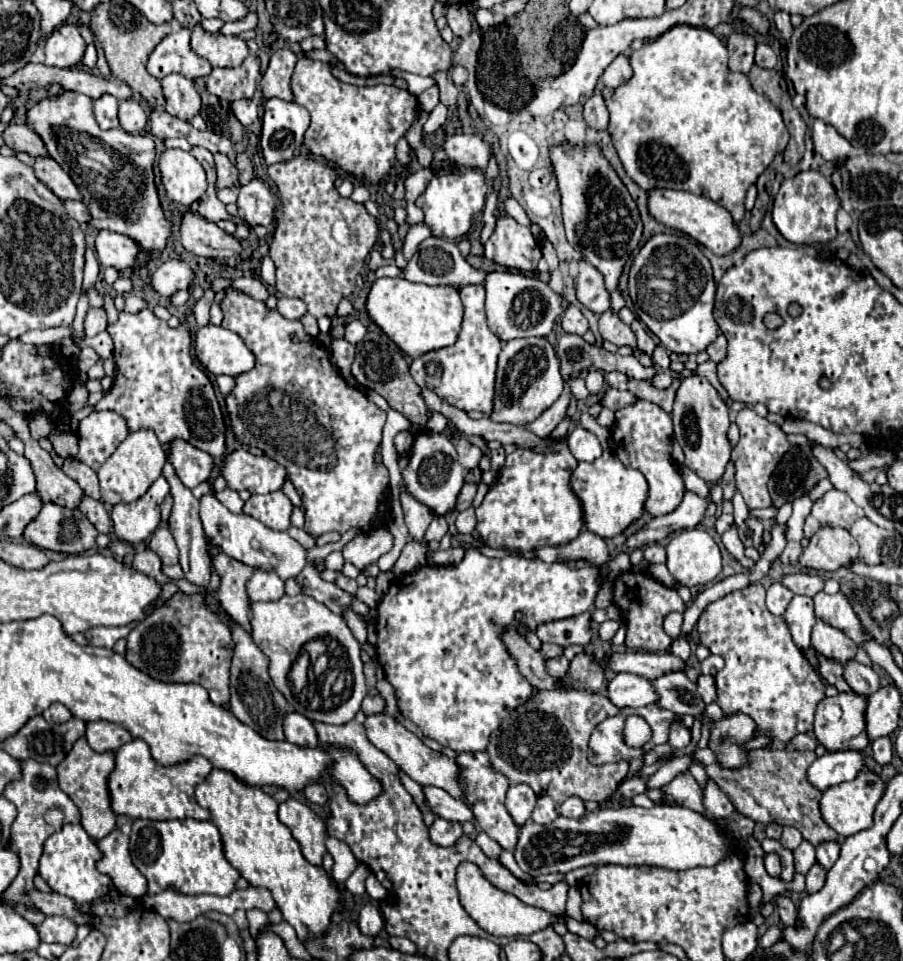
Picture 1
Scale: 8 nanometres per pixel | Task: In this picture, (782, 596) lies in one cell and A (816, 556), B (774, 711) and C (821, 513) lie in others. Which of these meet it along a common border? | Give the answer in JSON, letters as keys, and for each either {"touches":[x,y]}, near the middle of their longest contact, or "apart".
{"A":"apart","B":{"touches":[767,607]},"C":"apart"}

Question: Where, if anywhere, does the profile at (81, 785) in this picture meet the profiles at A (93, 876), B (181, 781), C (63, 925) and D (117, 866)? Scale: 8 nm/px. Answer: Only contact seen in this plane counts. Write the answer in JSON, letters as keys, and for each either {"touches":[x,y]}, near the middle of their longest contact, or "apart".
{"A":{"touches":[87,832]},"B":{"touches":[107,785]},"C":"apart","D":{"touches":[110,831]}}

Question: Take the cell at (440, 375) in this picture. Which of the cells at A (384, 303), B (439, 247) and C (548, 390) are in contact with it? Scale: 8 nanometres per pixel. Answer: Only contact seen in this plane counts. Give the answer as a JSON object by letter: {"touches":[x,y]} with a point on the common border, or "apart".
{"A":{"touches":[457,334]},"B":{"touches":[471,283]},"C":{"touches":[495,379]}}

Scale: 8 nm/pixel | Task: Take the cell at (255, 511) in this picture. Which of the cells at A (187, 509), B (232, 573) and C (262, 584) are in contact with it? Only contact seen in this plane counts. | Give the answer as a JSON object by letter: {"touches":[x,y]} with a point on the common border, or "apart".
{"A":"apart","B":"apart","C":"apart"}

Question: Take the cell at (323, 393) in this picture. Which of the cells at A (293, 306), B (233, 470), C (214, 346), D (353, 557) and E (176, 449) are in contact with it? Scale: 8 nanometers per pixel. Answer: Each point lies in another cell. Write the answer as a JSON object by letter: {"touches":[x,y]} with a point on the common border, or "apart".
{"A":{"touches":[286,317]},"B":{"touches":[277,463]},"C":{"touches":[245,345]},"D":{"touches":[367,530]},"E":"apart"}

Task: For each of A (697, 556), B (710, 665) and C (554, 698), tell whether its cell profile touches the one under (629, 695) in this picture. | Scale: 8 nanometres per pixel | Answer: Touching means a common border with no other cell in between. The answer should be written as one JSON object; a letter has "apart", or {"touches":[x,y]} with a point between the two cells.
{"A":"apart","B":"apart","C":{"touches":[611,701]}}

